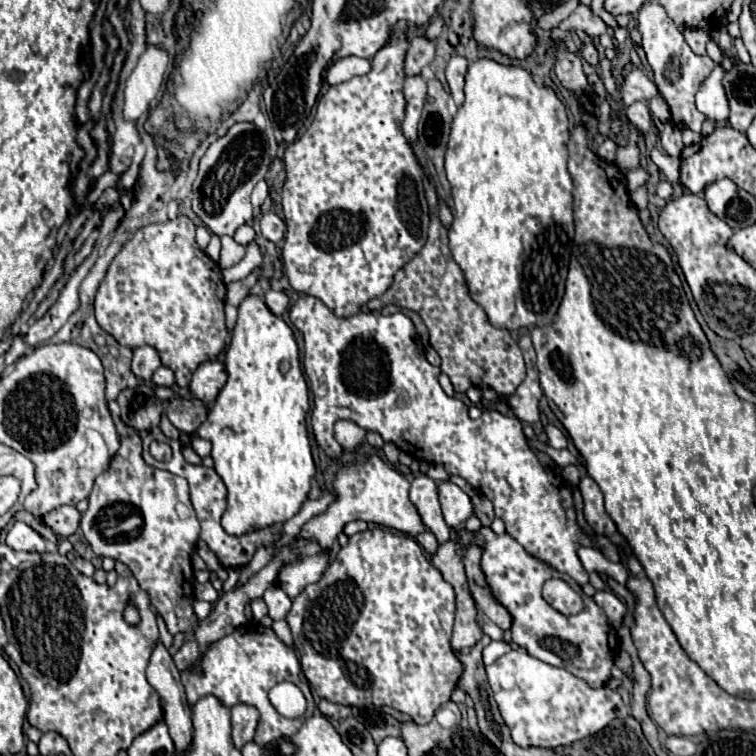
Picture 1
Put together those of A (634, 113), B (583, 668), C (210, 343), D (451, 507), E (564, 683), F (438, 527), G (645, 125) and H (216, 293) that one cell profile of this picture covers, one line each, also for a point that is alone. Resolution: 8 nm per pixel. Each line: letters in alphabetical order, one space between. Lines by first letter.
A G
B
C H
D
E
F

